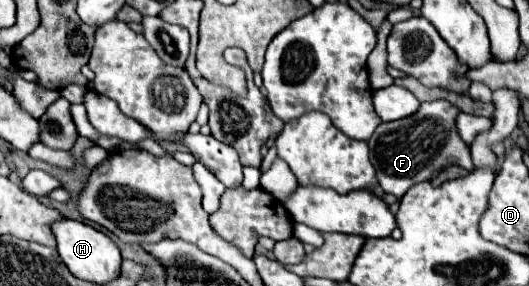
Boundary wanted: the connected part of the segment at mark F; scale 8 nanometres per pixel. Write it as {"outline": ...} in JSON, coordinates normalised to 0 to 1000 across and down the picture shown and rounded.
{"outline":[[[849,350],[796,357],[784,399],[743,427],[720,427],[713,441],[713,462],[698,490],[698,524],[716,643],[732,678],[758,692],[781,643],[811,629],[826,587],[841,587],[849,573],[894,587],[887,510],[871,490],[864,462],[860,413],[868,392],[871,385],[849,364]]]}

